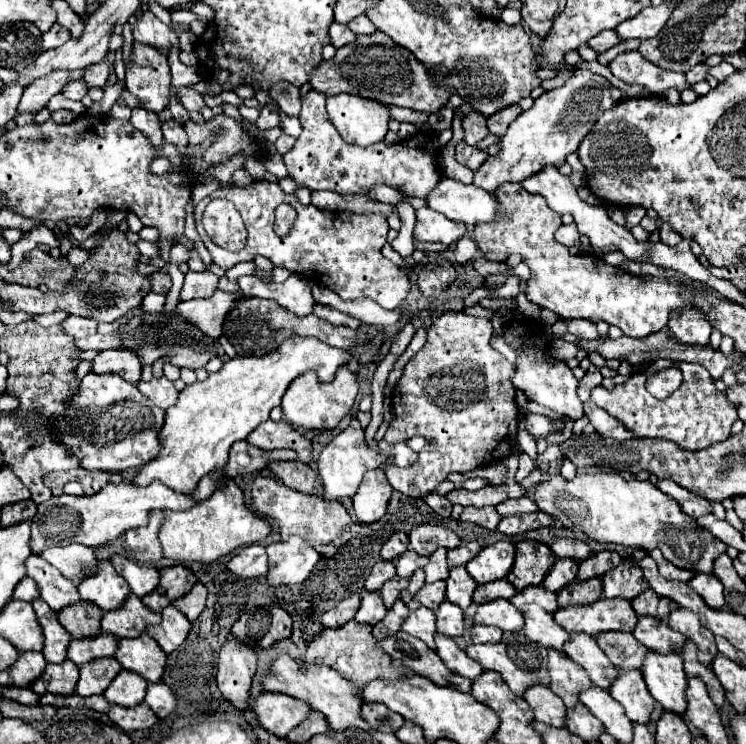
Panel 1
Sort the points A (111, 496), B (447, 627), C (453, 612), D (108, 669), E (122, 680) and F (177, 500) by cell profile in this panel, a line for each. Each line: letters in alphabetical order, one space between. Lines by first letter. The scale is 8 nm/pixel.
A F
B C
D
E

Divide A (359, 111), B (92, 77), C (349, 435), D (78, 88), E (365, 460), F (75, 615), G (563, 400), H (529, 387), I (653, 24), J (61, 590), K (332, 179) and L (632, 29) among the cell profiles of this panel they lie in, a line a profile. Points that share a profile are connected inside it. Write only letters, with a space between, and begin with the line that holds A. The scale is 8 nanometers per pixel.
A
B
C E
D
F
G H
I L
J
K

